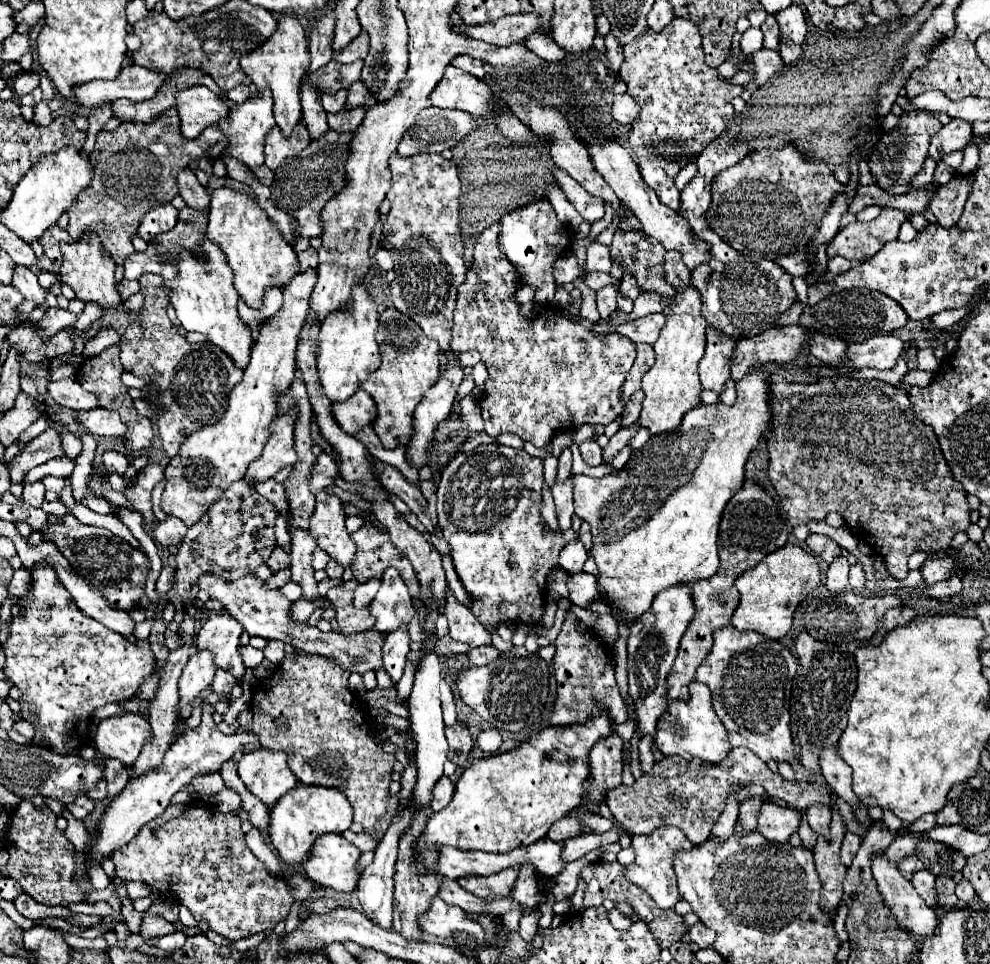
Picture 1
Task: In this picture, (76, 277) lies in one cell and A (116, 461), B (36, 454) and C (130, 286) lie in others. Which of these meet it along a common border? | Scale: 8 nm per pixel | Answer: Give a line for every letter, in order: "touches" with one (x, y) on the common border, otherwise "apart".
A: apart
B: apart
C: touches (119, 293)

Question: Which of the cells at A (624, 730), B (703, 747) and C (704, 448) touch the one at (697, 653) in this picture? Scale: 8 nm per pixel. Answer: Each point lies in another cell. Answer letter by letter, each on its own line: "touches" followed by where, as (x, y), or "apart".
A: apart
B: touches (688, 692)
C: touches (718, 536)

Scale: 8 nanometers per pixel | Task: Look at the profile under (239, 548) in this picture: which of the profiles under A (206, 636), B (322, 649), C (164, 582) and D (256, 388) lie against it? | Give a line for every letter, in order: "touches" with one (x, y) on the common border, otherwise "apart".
A: apart
B: touches (220, 578)
C: touches (174, 579)
D: touches (205, 513)

